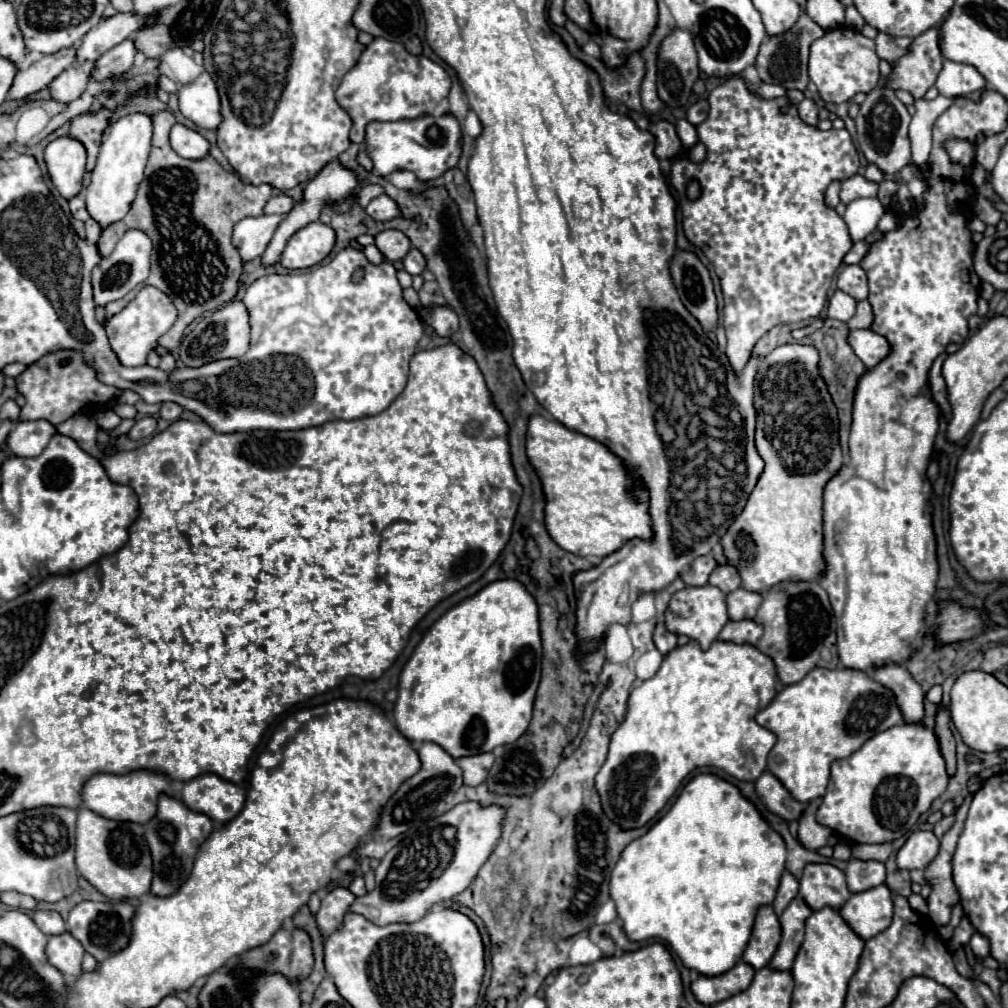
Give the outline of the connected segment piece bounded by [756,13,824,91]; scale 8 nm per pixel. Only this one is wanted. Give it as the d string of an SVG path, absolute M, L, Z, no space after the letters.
M802 13L798 23L788 33L780 35L780 37L768 37L762 43L758 59L756 59L756 69L758 69L760 79L764 83L782 85L784 89L800 89L800 91L804 91L806 85L808 85L808 73L806 73L808 47L810 47L810 43L814 39L818 39L822 35L824 35L824 29L820 25L816 25L806 13Z

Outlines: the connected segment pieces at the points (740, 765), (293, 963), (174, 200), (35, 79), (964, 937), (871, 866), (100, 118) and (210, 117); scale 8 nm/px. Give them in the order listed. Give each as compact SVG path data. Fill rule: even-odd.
M688 641L686 645L676 647L674 651L670 651L670 653L664 657L664 661L662 661L658 673L656 673L652 679L644 681L640 687L632 689L632 693L630 693L630 709L628 709L628 713L626 713L626 717L624 717L624 723L618 727L618 731L614 731L614 735L612 735L612 739L610 739L608 759L606 759L606 763L602 765L600 773L596 775L596 789L598 789L598 793L600 793L602 807L604 807L606 815L608 815L608 819L614 819L614 823L618 823L618 825L622 825L622 827L626 827L626 829L642 827L644 823L648 823L648 821L668 803L668 799L676 793L676 789L680 787L680 783L682 783L682 781L688 777L688 773L690 773L692 769L696 769L696 767L704 767L704 765L706 765L706 767L708 767L708 765L710 765L710 767L720 767L720 769L724 769L728 775L732 775L732 777L738 779L738 781L756 781L756 779L766 771L768 753L770 753L770 749L772 749L774 743L776 743L776 735L756 723L756 713L762 711L762 709L766 709L766 707L772 703L772 699L776 697L776 685L778 685L778 673L774 671L774 661L772 661L766 653L758 651L758 647L754 647L754 645L750 645L750 643L714 641L714 643L710 645L710 649L704 651L704 649L700 649L700 643L698 643L698 641Z
M302 929L278 931L268 943L244 953L240 963L250 969L280 971L290 979L308 975L314 963L310 937Z
M172 113L152 115L152 153L146 165L146 175L138 189L138 207L126 215L126 227L108 227L102 231L98 251L102 257L112 253L118 239L128 229L142 229L154 241L152 271L144 285L154 285L164 291L178 307L178 321L158 339L166 349L180 345L184 329L206 311L218 309L236 297L238 277L242 273L242 257L232 245L232 229L246 217L262 215L264 203L270 199L272 187L246 185L236 175L228 173L212 155L204 159L180 157L168 141L174 125Z
M74 47L60 49L58 53L42 57L32 67L18 71L18 75L14 79L14 87L10 89L10 97L24 99L24 97L40 91L42 87L48 87L54 77L58 77L64 69L68 69L74 63L76 63L76 49Z
M962 917L960 925L954 929L952 939L948 941L948 949L950 949L950 951L956 951L958 947L962 947L964 943L968 943L968 941L970 941L972 933L974 933L974 927L970 925L970 921L968 921L966 917Z
M850 859L846 867L846 881L848 881L850 893L872 889L886 881L886 867L880 861Z
M100 107L98 111L82 113L82 115L78 115L70 121L70 137L82 141L86 151L88 151L86 169L90 173L96 167L96 157L98 157L98 151L100 151L100 145L102 145L102 135L104 135L106 127L110 125L112 115L114 115L112 109Z
M202 73L188 85L178 89L180 113L204 129L216 129L220 117L220 97L216 85L208 73Z

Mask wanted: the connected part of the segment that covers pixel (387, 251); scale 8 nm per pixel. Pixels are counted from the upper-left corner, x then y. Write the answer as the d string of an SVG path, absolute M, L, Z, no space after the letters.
M380 231L374 239L376 239L376 247L390 263L400 261L410 251L410 241L400 231Z

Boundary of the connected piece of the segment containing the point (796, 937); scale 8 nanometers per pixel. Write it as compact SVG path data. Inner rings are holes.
M792 899L790 905L780 915L782 925L782 941L770 961L770 967L774 969L790 969L794 963L794 955L798 953L798 947L804 939L804 923L812 915L812 909L800 899Z

